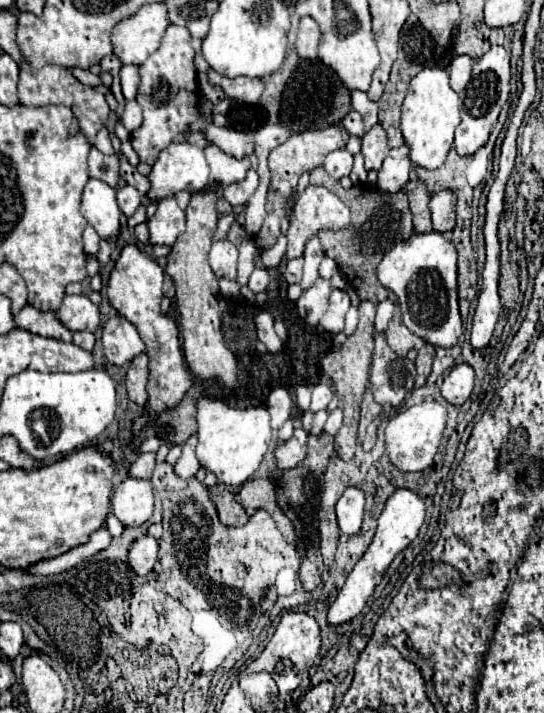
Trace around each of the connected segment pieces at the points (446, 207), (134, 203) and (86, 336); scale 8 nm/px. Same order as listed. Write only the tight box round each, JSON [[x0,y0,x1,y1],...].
[[430,190,456,234],[118,184,142,216],[74,332,94,350]]

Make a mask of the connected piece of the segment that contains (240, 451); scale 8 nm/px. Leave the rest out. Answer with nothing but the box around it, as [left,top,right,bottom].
[196,398,272,486]

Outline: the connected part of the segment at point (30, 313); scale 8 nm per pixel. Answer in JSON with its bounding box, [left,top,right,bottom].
[16,304,72,342]

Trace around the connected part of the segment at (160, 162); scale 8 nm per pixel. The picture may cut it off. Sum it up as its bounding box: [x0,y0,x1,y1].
[144,142,208,202]

